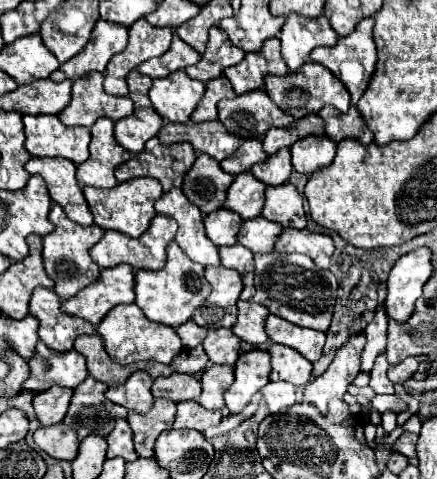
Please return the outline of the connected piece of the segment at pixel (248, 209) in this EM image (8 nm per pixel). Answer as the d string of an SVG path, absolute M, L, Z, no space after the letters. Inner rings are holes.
M245 172L235 176L233 184L227 190L227 200L223 208L237 212L243 220L249 220L261 214L263 196L265 196L265 184L259 184L259 180L251 176L251 172Z

